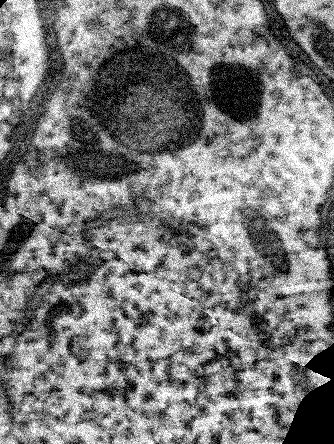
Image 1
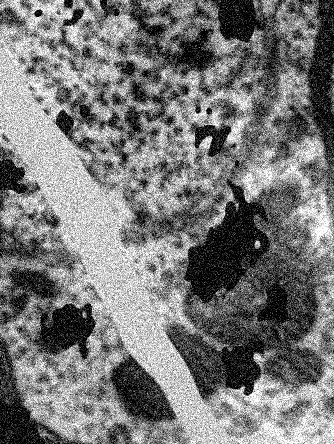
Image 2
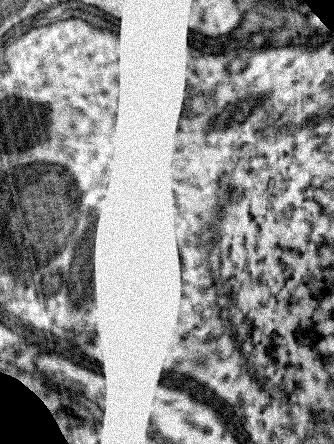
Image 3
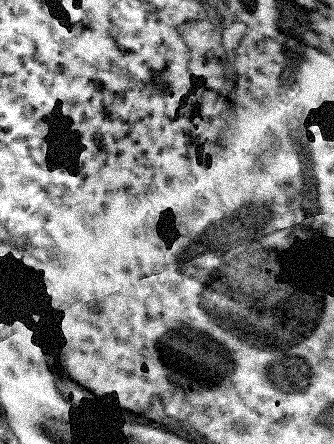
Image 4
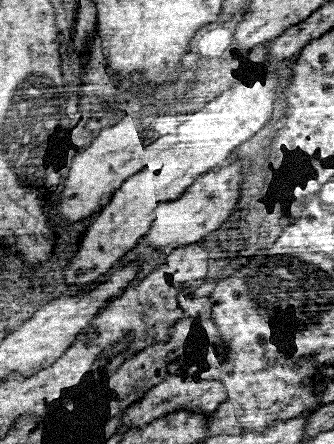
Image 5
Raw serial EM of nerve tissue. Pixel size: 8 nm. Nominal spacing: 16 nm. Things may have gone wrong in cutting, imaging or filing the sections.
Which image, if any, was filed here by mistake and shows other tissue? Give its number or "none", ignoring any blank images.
5

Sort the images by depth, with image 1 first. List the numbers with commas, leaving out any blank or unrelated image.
1, 3, 4, 2

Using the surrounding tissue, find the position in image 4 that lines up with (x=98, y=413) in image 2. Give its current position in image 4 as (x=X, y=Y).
(x=139, y=379)

